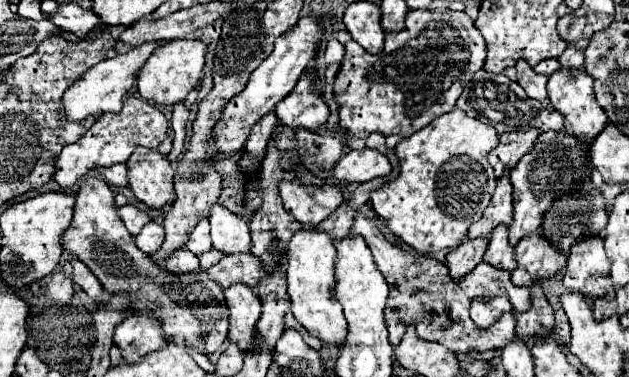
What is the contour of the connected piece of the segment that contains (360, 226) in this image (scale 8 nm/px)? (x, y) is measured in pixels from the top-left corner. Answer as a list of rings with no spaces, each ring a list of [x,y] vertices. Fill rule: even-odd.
[[[362,214],[356,216],[356,224],[352,226],[350,234],[362,236],[366,240],[378,270],[390,284],[390,294],[388,294],[388,302],[384,310],[386,328],[390,334],[390,346],[400,344],[406,328],[414,326],[422,340],[440,342],[442,346],[446,346],[450,352],[456,352],[456,354],[462,352],[462,354],[478,356],[480,360],[490,360],[494,356],[500,356],[502,348],[516,338],[516,332],[514,332],[516,320],[512,314],[500,316],[500,320],[496,320],[496,324],[488,326],[486,330],[476,328],[476,324],[472,324],[472,318],[468,314],[470,300],[460,290],[458,282],[448,276],[448,268],[442,262],[416,252],[398,250],[396,246],[386,242],[384,236],[378,232],[376,224],[364,218]]]

